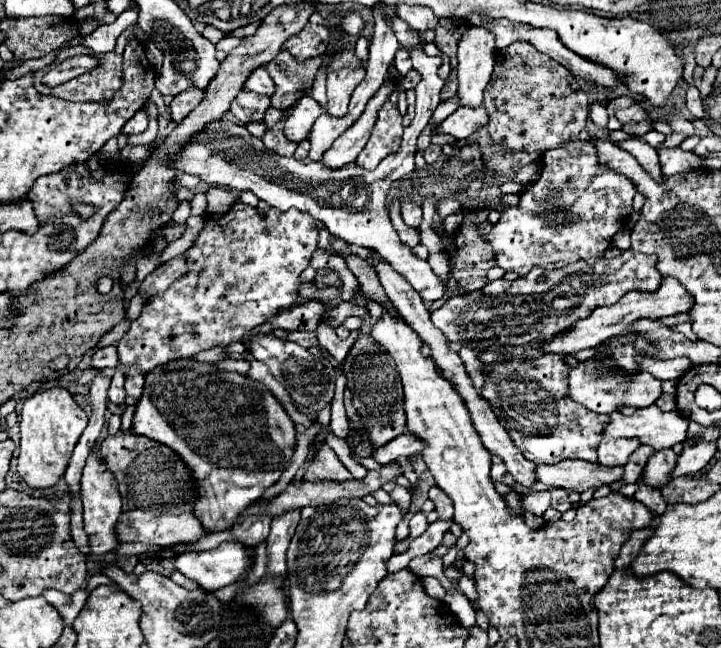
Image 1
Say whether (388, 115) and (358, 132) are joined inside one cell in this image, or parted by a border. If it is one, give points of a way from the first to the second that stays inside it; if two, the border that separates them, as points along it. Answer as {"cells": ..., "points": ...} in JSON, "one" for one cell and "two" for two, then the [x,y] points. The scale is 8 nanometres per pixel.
{"cells":"two","points":[[355,162],[355,159],[358,159],[371,136],[379,109],[388,100]]}

